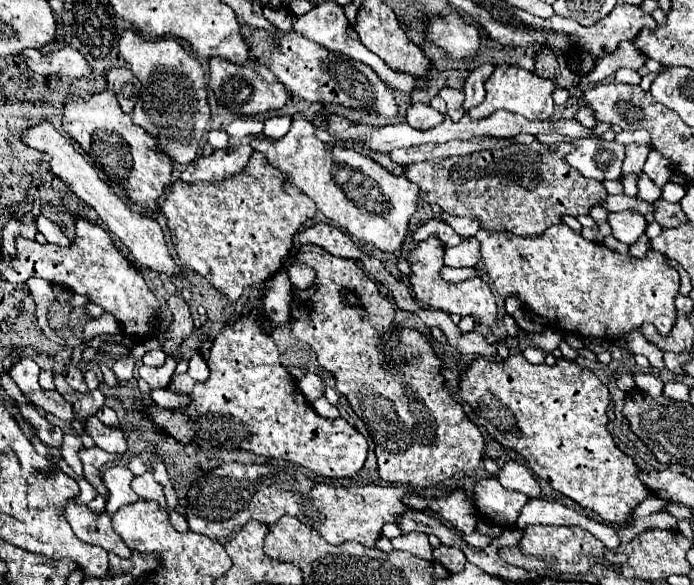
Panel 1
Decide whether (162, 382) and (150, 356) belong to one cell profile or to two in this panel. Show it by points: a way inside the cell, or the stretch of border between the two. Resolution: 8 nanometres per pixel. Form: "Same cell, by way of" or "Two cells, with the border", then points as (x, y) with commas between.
Two cells, with the border (140, 364), (146, 365), (147, 367), (159, 368), (165, 364), (166, 358), (168, 356)

